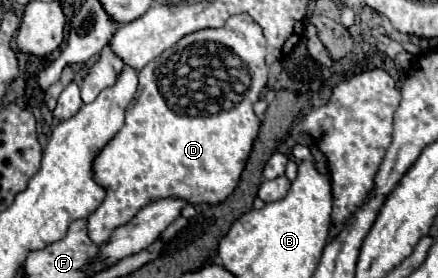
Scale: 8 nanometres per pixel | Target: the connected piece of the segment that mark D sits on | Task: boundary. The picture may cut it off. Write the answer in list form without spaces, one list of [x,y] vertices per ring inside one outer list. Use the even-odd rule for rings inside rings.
[[[237,16],[233,20],[227,20],[225,26],[221,28],[207,28],[207,30],[199,30],[193,34],[187,34],[185,38],[181,38],[177,44],[173,44],[169,50],[165,50],[161,56],[157,56],[155,60],[151,60],[141,72],[139,72],[139,90],[137,90],[137,98],[133,104],[129,104],[129,108],[125,110],[125,124],[123,128],[107,142],[107,146],[95,156],[93,160],[93,178],[97,180],[97,184],[101,184],[105,188],[105,200],[101,202],[101,206],[87,218],[87,226],[89,226],[89,238],[95,244],[101,244],[101,240],[105,240],[105,236],[109,236],[109,232],[113,232],[113,228],[119,228],[121,224],[127,224],[143,206],[147,206],[153,200],[159,198],[183,198],[189,204],[219,204],[223,202],[237,186],[239,176],[245,168],[247,156],[251,152],[251,146],[257,138],[259,132],[259,118],[253,112],[253,104],[259,100],[259,94],[263,90],[263,86],[267,84],[267,66],[265,66],[265,38],[261,28],[249,20],[249,16]],[[179,112],[211,112],[211,114],[179,114]]]

